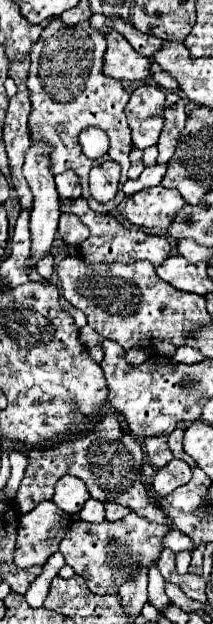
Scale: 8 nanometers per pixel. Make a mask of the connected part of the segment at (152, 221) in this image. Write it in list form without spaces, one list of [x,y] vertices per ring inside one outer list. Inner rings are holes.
[[[158,185],[128,197],[124,211],[130,223],[138,227],[168,229],[182,207],[184,207],[184,199],[176,189],[166,189]]]

